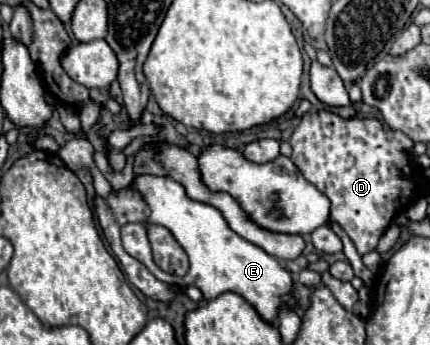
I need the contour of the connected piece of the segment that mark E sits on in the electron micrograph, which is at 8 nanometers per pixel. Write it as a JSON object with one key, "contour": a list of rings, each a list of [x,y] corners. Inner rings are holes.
{"contour":[[[135,175],[133,181],[131,181],[131,189],[139,191],[143,201],[149,205],[149,209],[151,209],[149,223],[157,223],[157,225],[167,227],[171,231],[171,235],[175,237],[175,241],[185,249],[185,253],[189,257],[187,275],[183,275],[183,277],[169,275],[153,263],[151,247],[149,247],[143,225],[125,227],[125,233],[121,231],[121,241],[123,241],[125,251],[131,257],[139,259],[159,281],[175,283],[175,285],[181,285],[181,287],[195,285],[197,289],[201,289],[205,301],[211,301],[211,299],[219,297],[219,293],[227,293],[227,291],[239,293],[261,313],[263,319],[267,319],[271,323],[275,323],[281,303],[289,303],[291,307],[295,305],[295,301],[291,297],[291,285],[293,285],[291,273],[285,271],[261,247],[257,247],[257,245],[245,241],[243,237],[239,237],[227,225],[227,221],[223,219],[223,215],[215,207],[189,199],[183,185],[179,185],[177,181],[173,181],[167,175],[165,177]]]}

